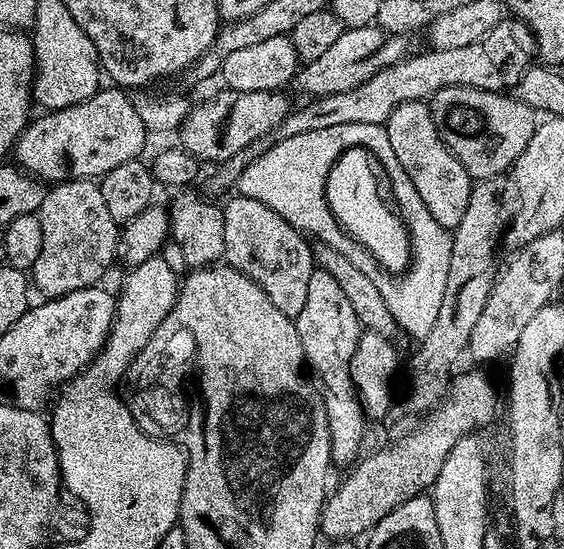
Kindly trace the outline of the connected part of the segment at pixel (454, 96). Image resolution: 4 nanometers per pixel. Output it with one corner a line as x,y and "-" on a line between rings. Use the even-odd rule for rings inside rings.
446,86
430,97
434,126
444,145
462,162
473,181
500,178
526,150
538,123
537,113
515,95
470,86

